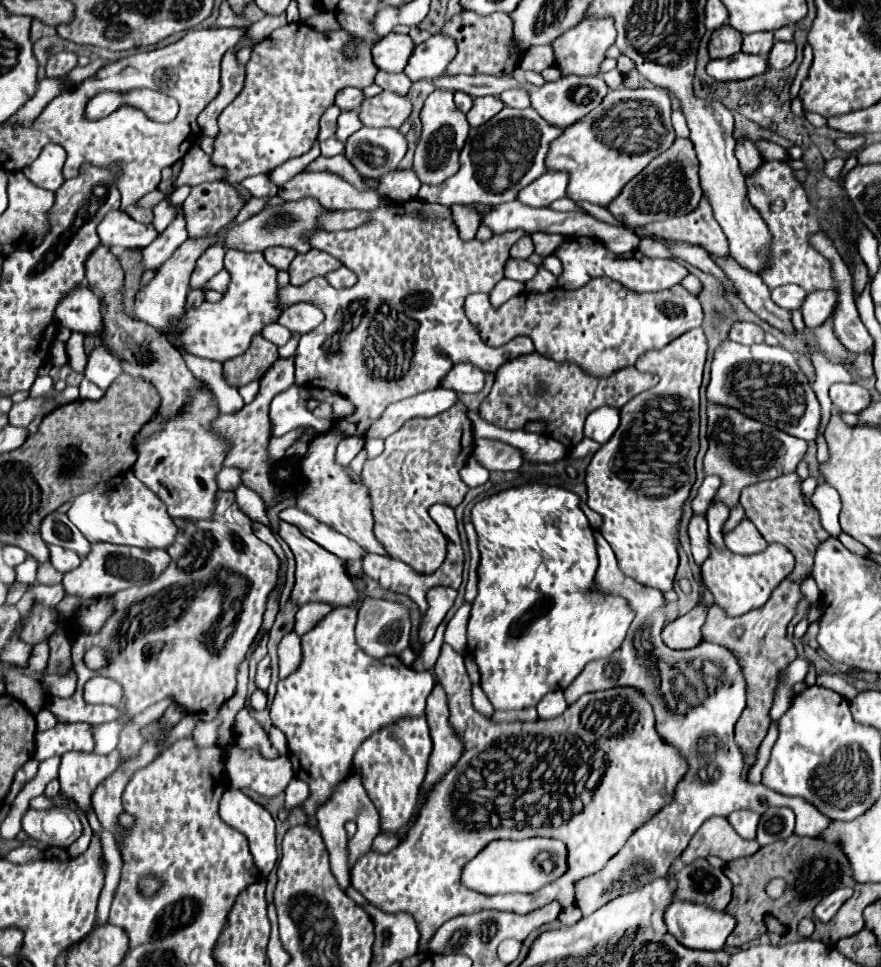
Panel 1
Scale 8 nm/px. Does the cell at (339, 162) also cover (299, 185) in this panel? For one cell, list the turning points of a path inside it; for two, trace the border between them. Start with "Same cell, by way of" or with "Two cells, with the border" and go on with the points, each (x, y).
Two cells, with the border (305, 171), (326, 171), (338, 174), (338, 176), (351, 182), (359, 189), (369, 189)

